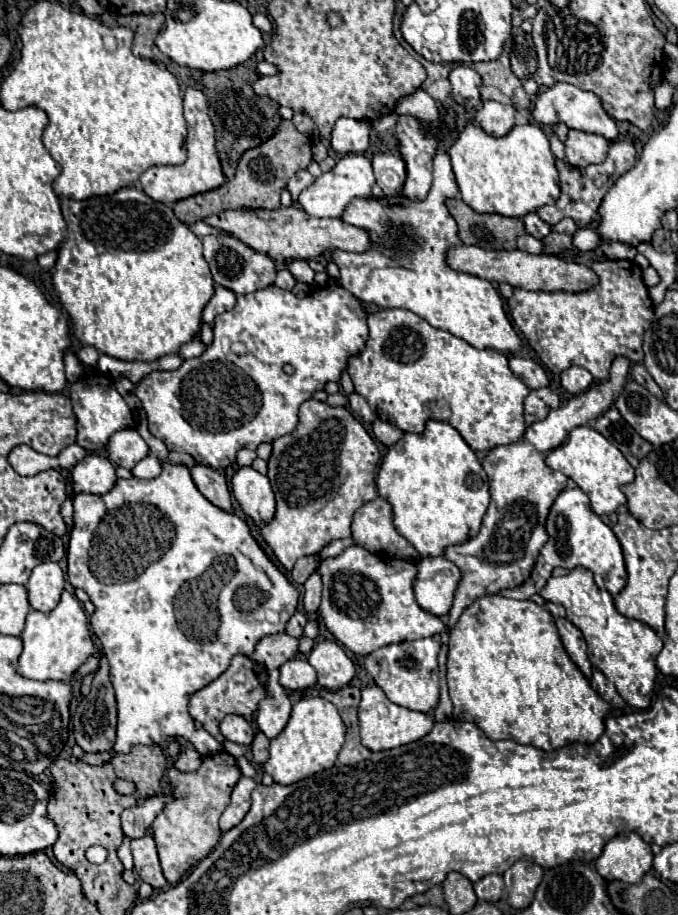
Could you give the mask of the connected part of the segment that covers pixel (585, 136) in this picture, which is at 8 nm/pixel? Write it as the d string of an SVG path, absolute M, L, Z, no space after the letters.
M570 129L564 145L566 145L568 163L572 163L574 167L588 167L592 163L604 161L604 155L608 153L610 141L600 137L600 135Z

